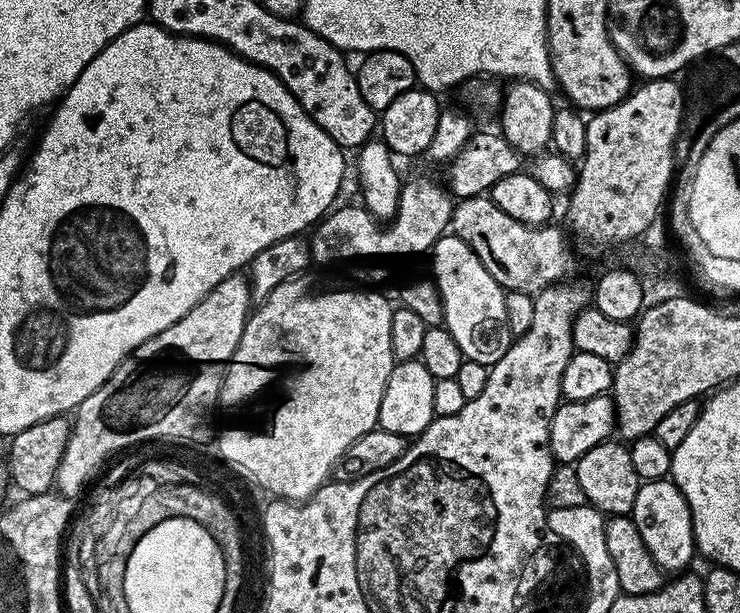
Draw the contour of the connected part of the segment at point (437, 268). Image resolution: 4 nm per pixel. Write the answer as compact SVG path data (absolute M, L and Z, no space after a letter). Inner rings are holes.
M455 234L442 235L432 245L431 256L430 276L444 304L443 327L447 328L454 342L458 342L465 360L489 366L496 364L498 358L510 350L514 339L508 324L505 289L492 277L490 270L482 266L478 254L474 254L474 250L470 250L470 246Z

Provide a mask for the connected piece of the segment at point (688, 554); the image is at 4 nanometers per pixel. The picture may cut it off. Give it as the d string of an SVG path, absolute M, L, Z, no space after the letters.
M671 479L643 481L635 495L630 515L646 548L660 568L672 574L687 569L685 567L696 556L692 515L685 496Z

